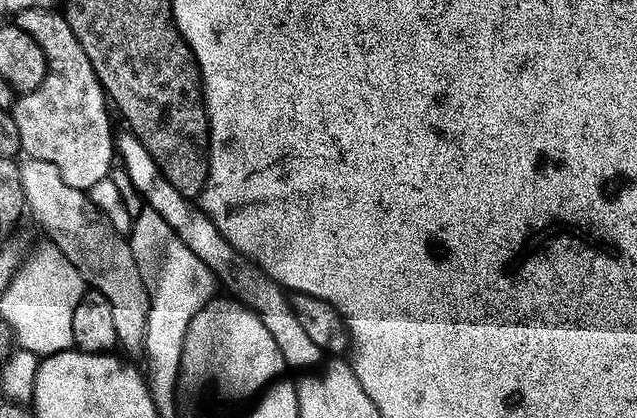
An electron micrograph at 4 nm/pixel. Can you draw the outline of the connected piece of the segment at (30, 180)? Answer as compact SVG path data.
M25 157L23 161L19 163L20 183L27 213L32 213L33 220L52 237L49 238L51 245L62 251L85 283L106 296L112 311L116 313L116 325L122 331L123 345L125 342L130 353L139 355L144 336L143 325L148 321L148 303L144 281L132 255L131 241L114 229L112 221L93 204L85 191L70 188L54 164L30 157Z

